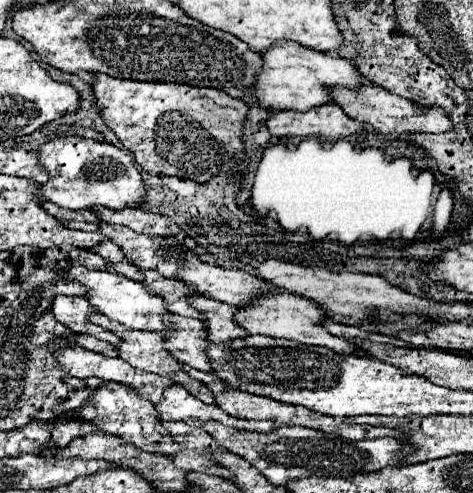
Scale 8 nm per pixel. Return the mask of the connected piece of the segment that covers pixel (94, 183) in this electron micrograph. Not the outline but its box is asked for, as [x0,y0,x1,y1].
[39,136,147,210]

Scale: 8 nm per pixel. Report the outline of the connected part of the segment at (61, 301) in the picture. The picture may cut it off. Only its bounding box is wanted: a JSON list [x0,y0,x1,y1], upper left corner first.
[53,296,121,346]

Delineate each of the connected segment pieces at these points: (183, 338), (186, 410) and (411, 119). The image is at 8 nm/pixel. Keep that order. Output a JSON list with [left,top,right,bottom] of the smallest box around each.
[[165,314,213,372],[155,384,279,432],[333,84,453,138]]

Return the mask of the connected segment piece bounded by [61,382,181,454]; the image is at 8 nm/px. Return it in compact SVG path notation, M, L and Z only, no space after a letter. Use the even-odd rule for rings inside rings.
M107 382L93 394L93 398L89 402L85 402L85 406L77 408L71 414L61 414L61 416L77 416L83 420L91 420L99 426L101 432L119 436L125 442L131 442L145 452L175 454L181 450L181 446L173 440L173 436L165 430L163 422L157 418L157 414L153 414L153 404L149 400L141 398L141 394L137 394L137 390L131 392L129 386L121 386L117 382Z

